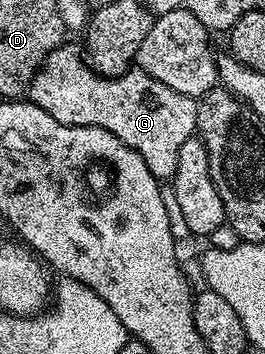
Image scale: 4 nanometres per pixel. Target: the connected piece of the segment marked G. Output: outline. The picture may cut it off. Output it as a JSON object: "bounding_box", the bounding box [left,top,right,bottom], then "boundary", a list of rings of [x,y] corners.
{"bounding_box":[27,47,197,181],"boundary":[[[68,47],[56,48],[44,60],[44,65],[36,71],[32,84],[28,87],[27,99],[42,110],[46,110],[46,114],[58,118],[58,122],[66,126],[94,126],[102,130],[110,130],[114,138],[130,146],[144,159],[150,174],[154,174],[156,180],[171,181],[178,166],[178,150],[182,150],[182,142],[197,135],[197,97],[178,94],[178,90],[170,90],[170,86],[150,78],[150,74],[139,70],[129,70],[124,75],[116,77],[97,75],[95,69],[80,52],[81,57],[74,49]]]}

